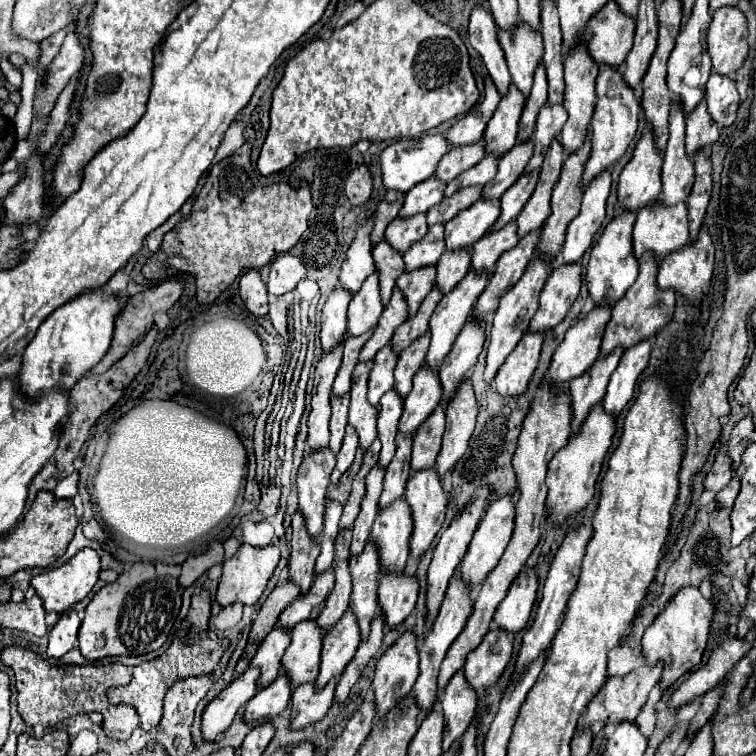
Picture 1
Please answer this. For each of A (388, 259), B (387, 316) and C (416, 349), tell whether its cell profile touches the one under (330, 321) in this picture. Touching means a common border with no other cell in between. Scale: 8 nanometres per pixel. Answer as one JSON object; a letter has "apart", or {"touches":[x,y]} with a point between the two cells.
{"A":"apart","B":"apart","C":"apart"}

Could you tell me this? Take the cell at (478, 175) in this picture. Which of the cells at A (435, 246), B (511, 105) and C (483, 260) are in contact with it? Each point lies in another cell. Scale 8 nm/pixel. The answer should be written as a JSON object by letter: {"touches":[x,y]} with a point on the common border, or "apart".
{"A":"apart","B":{"touches":[492,152]},"C":"apart"}

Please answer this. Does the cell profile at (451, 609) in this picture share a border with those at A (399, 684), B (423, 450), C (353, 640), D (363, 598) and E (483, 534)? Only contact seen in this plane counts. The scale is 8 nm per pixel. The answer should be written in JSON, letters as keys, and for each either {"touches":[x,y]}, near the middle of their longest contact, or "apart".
{"A":{"touches":[418,668]},"B":"apart","C":"apart","D":"apart","E":{"touches":[463,578]}}

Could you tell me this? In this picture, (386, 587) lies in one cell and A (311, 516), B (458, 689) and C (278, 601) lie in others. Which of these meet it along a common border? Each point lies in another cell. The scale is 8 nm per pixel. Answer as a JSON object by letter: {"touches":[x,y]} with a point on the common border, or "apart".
{"A":"apart","B":"apart","C":"apart"}

